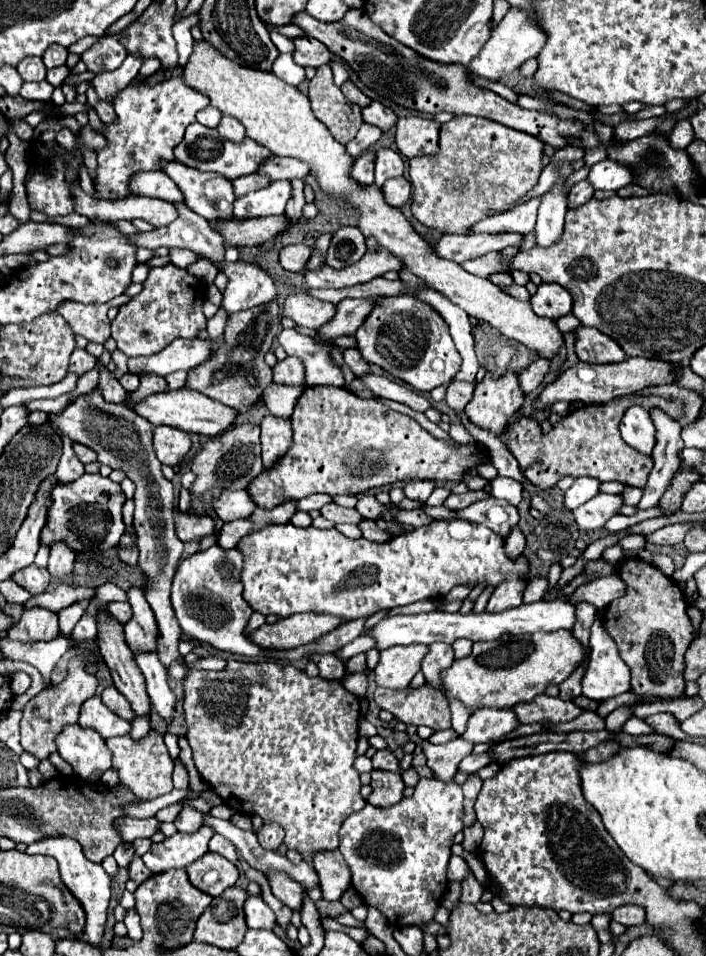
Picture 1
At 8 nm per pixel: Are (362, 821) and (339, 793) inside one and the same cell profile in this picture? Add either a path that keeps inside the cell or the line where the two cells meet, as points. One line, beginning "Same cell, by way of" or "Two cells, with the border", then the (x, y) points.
Two cells, with the border (338, 848), (339, 830), (344, 819), (352, 813), (361, 811), (367, 803)

